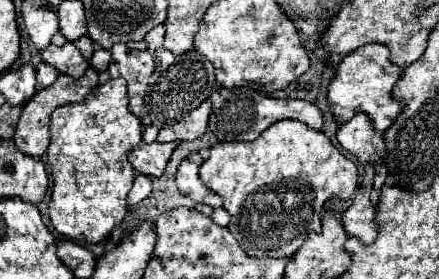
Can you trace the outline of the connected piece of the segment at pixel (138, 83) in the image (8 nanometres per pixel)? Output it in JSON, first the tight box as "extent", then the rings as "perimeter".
{"extent":[108,44,154,116],"perimeter":[[[114,44],[110,48],[112,60],[108,66],[110,78],[124,78],[128,82],[128,96],[130,104],[128,110],[136,116],[146,114],[146,88],[150,84],[150,76],[154,72],[152,64],[152,54],[140,52],[140,50],[130,50],[126,44]]]}

